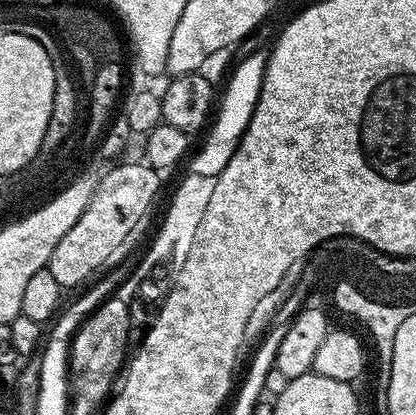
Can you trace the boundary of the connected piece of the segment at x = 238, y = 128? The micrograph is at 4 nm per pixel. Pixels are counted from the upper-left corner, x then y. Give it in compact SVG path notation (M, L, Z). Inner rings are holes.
M266 49L257 50L245 57L234 70L227 88L221 94L213 120L206 133L206 140L199 152L190 157L187 167L190 172L201 178L214 179L219 176L221 170L228 165L229 159L236 152L237 146L240 144L240 138L243 136L245 129L248 128L249 118L255 109L256 102L259 100L261 82L264 78L264 71L267 68L268 51ZM223 96L223 98L222 98ZM214 124L214 125L213 125ZM194 156L194 157L193 157Z

